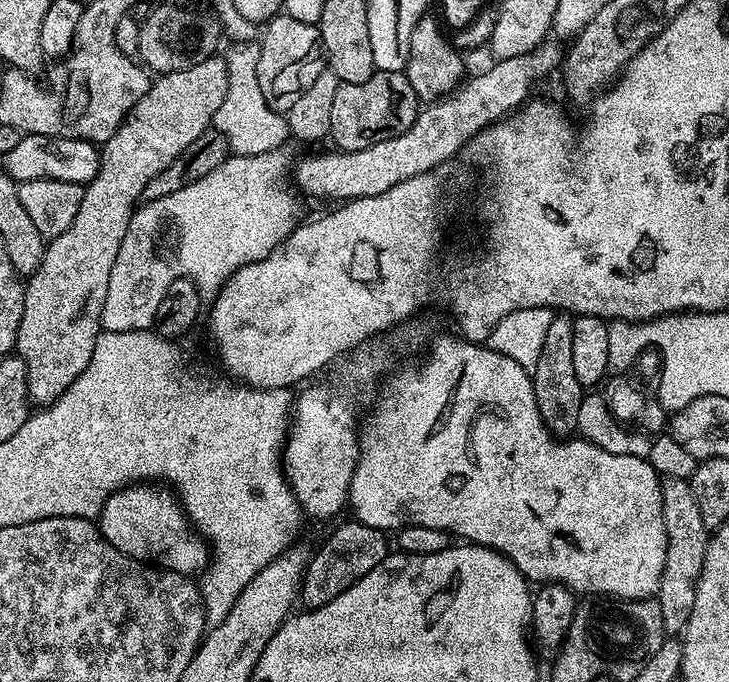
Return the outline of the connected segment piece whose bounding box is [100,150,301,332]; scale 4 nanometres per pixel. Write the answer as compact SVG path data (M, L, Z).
M279 150L260 153L257 156L229 155L228 159L222 161L218 166L214 166L214 170L210 170L210 174L190 182L190 186L182 186L182 190L174 190L174 194L166 194L157 200L141 203L136 211L132 213L128 233L126 238L122 238L118 258L114 258L114 266L110 270L110 290L106 290L106 306L102 306L102 318L100 319L103 331L121 332L122 330L151 329L156 322L158 302L162 302L162 294L166 294L164 284L170 286L168 280L174 282L172 276L177 279L176 272L184 272L193 280L198 276L200 276L200 280L220 280L220 276L216 276L216 272L228 272L228 268L235 268L238 271L242 266L253 264L269 256L291 234L293 228L297 227L298 221L301 219L301 217L299 218L301 197L290 187L290 160L288 164L288 156L285 152Z

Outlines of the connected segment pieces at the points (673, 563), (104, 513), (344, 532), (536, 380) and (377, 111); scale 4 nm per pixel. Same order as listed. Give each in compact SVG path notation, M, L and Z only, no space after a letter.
M688 480L663 481L662 522L666 530L666 566L662 566L662 578L655 594L658 606L662 606L662 626L665 633L680 634L690 622L690 610L694 610L694 598L698 578L702 574L702 562L710 539L710 530L702 522L701 511L694 499Z
M136 482L129 487L119 488L104 503L98 517L98 527L101 536L131 560L161 570L179 572L181 576L189 578L203 573L208 567L208 541L193 528L191 520L184 513L183 504L167 487Z
M359 522L351 523L338 525L325 538L320 552L311 553L308 567L304 569L304 579L300 582L299 599L302 604L304 600L305 609L321 608L334 602L334 598L338 598L338 594L342 594L354 586L354 582L358 582L363 576L370 574L370 570L374 570L374 566L381 564L390 555L388 540L384 537L387 535L381 529L371 528Z
M568 314L553 315L550 326L546 330L542 355L530 369L538 414L542 414L542 422L557 438L571 437L577 431L578 410L586 395L586 389L578 382L578 374L574 374L572 321L573 317Z
M377 70L366 82L357 84L340 84L334 93L334 110L330 114L330 140L342 152L357 152L363 148L374 146L378 142L386 142L386 138L394 138L402 134L416 121L418 101L414 94L414 86L410 86L404 72L381 72Z

